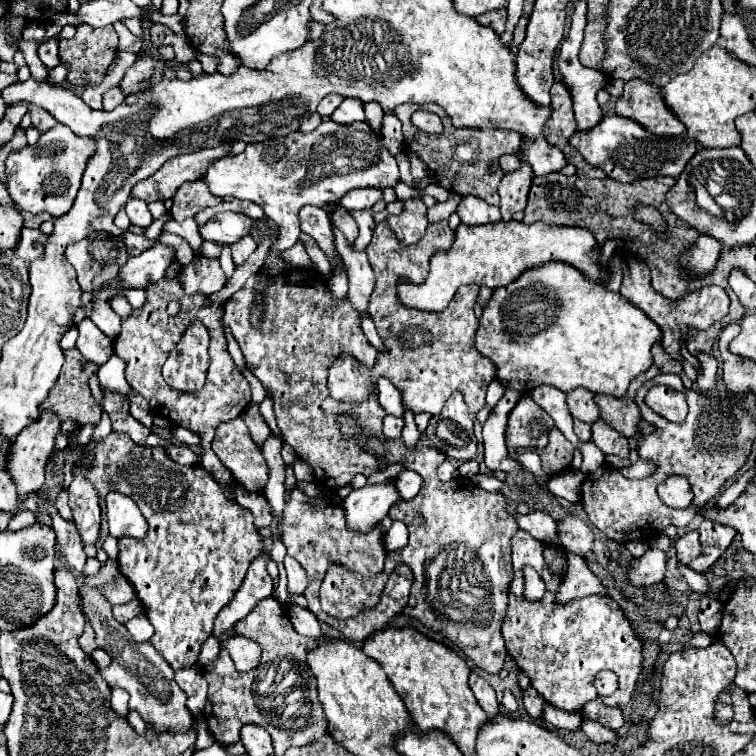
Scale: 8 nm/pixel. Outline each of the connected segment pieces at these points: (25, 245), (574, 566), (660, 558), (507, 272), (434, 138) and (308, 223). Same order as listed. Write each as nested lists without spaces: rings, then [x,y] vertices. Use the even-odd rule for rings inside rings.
[[[22,229],[22,241],[18,241],[14,255],[24,261],[34,261],[44,255],[44,241],[48,241],[48,235],[40,229]]]
[[[568,553],[566,579],[560,587],[560,593],[558,593],[556,601],[558,603],[568,603],[576,597],[586,597],[586,595],[608,597],[608,589],[602,585],[602,579],[588,569],[588,565],[582,557]]]
[[[648,549],[640,559],[630,565],[630,581],[634,585],[652,585],[664,579],[666,575],[666,553],[660,549]]]
[[[498,221],[480,227],[458,225],[454,245],[448,251],[438,251],[430,259],[430,273],[424,283],[412,285],[404,279],[398,281],[398,299],[402,305],[412,309],[444,311],[460,285],[474,283],[494,291],[516,281],[516,277],[520,277],[520,273],[526,269],[544,265],[548,261],[564,261],[580,269],[588,279],[600,279],[598,253],[590,253],[594,243],[592,233],[580,227],[550,227],[544,223],[526,225],[518,221]]]
[[[404,103],[394,109],[398,119],[404,123],[404,147],[406,151],[414,153],[426,167],[428,175],[434,183],[442,185],[450,193],[458,195],[476,195],[488,201],[490,205],[498,205],[498,183],[504,177],[504,171],[498,167],[498,159],[504,153],[518,153],[520,151],[520,135],[516,131],[502,131],[502,129],[456,129],[450,123],[450,117],[438,105],[410,105]],[[426,109],[440,115],[444,123],[444,131],[440,135],[428,135],[422,131],[414,131],[410,123],[412,111]]]
[[[306,205],[304,209],[300,209],[300,229],[302,229],[302,233],[316,239],[316,243],[328,253],[332,263],[338,261],[332,225],[330,225],[330,219],[324,213],[324,209],[314,207],[314,205]]]

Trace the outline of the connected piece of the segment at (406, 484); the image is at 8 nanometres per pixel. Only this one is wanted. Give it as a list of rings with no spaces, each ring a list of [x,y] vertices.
[[[408,469],[402,471],[398,475],[398,479],[396,479],[396,487],[402,493],[402,499],[412,499],[420,491],[420,485],[422,485],[420,475],[416,475],[416,473],[408,471]]]

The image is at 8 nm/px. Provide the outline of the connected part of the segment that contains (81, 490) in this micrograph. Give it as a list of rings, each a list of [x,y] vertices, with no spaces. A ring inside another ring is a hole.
[[[86,461],[74,473],[72,485],[68,487],[68,495],[70,495],[70,509],[74,513],[74,523],[78,527],[82,543],[94,545],[100,539],[100,521],[102,521],[100,513],[102,511],[100,511],[96,489],[92,487],[92,483],[84,479],[84,471],[88,465],[90,461]]]

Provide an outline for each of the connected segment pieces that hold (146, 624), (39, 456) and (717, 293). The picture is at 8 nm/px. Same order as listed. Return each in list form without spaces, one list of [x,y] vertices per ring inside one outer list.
[[[144,613],[136,615],[134,619],[130,619],[126,623],[126,629],[134,637],[134,641],[150,641],[150,637],[154,635],[154,627],[150,625],[150,621],[148,621],[148,617]]]
[[[40,413],[38,421],[28,425],[24,431],[18,433],[18,437],[12,443],[12,453],[10,453],[10,463],[8,463],[8,473],[12,475],[14,483],[18,485],[20,497],[26,497],[32,491],[38,491],[40,485],[44,483],[44,467],[54,451],[54,441],[60,431],[60,419],[56,413]]]
[[[624,257],[622,261],[622,269],[624,269],[624,281],[620,287],[620,293],[632,301],[636,307],[640,307],[664,333],[662,337],[662,347],[666,349],[666,353],[674,359],[678,359],[680,363],[684,361],[680,347],[688,341],[688,331],[706,331],[708,327],[712,327],[714,323],[718,323],[720,319],[724,319],[728,315],[728,307],[730,307],[730,297],[724,289],[720,289],[718,285],[708,285],[702,289],[696,289],[692,293],[686,293],[682,299],[678,301],[670,301],[666,297],[662,297],[660,293],[656,293],[650,285],[650,275],[648,275],[648,267],[636,259]]]

